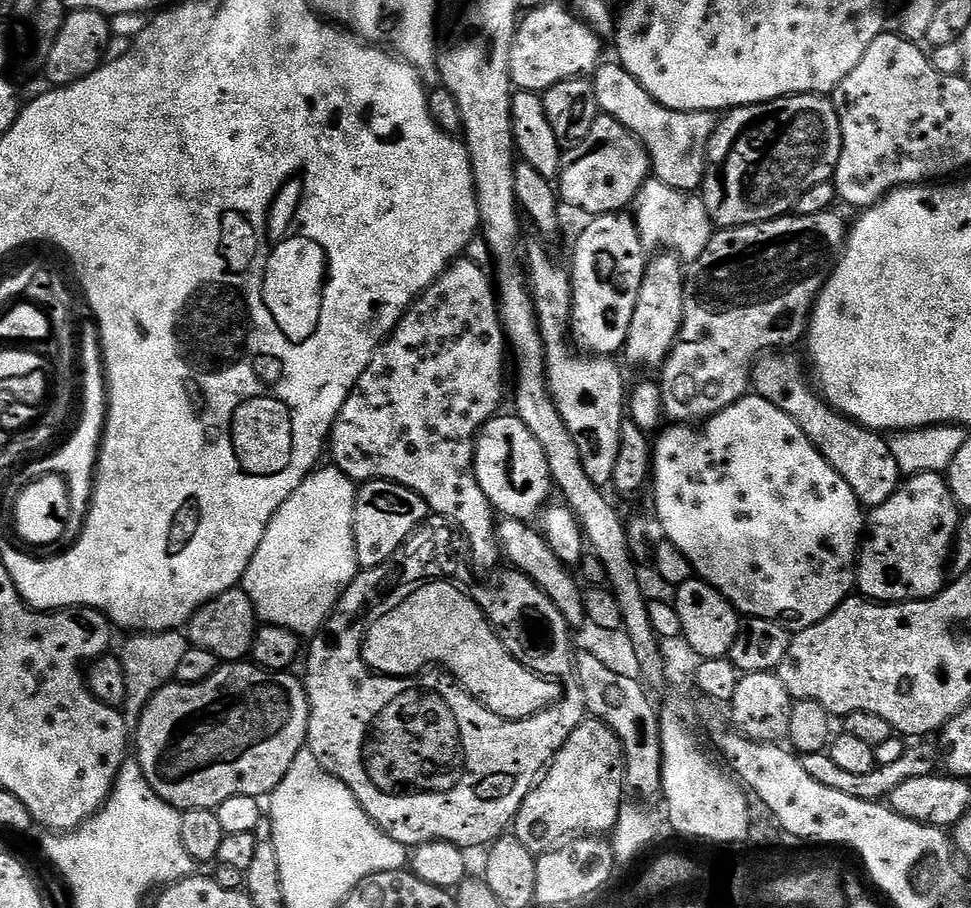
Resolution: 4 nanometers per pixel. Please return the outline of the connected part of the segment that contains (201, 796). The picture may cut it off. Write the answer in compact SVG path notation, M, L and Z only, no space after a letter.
M228 662L217 668L213 676L201 684L178 684L175 682L165 684L159 692L152 695L150 703L139 713L140 725L137 728L135 725L134 728L134 756L152 789L167 804L172 804L181 810L190 808L215 810L222 802L226 802L226 798L234 798L238 794L264 798L272 793L290 770L296 755L305 751L308 738L308 692L304 688L303 679L299 675L292 675L291 671L271 672L265 668L259 668L257 664L251 662Z

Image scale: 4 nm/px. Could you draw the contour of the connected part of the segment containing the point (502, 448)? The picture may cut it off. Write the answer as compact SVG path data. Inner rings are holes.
M497 414L486 421L476 437L474 467L478 486L482 486L486 498L501 517L531 521L549 503L548 495L553 495L550 466L542 446L538 446L538 438L526 430L515 414L504 415Z

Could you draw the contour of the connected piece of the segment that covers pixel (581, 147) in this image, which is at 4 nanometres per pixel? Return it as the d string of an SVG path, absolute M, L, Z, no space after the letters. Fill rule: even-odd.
M601 114L590 134L563 153L560 162L558 196L565 205L595 218L633 207L640 188L650 178L648 152L642 142L622 122Z

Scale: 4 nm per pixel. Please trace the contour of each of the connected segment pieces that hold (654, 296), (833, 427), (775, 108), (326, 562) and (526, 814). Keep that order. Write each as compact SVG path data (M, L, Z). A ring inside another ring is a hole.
M664 250L647 261L642 278L642 290L638 290L638 306L634 306L634 318L630 322L628 341L624 343L622 356L636 368L663 368L666 358L676 348L684 317L685 269L679 256Z
M768 354L756 361L752 370L755 395L766 398L766 402L778 406L782 414L798 422L798 426L820 451L822 458L826 458L826 462L834 466L834 470L850 486L850 490L854 490L861 506L868 510L882 506L882 502L890 499L902 483L898 463L890 452L887 439L879 432L869 432L861 424L855 424L841 412L831 408L827 400L814 391L809 373L806 368L804 373L799 358L788 355L792 354Z
M823 95L783 96L765 104L731 109L717 123L708 143L708 169L704 172L702 199L713 225L717 229L741 228L789 215L806 190L835 177L841 150L840 116L831 99Z
M335 466L317 467L282 502L282 506L274 514L272 521L266 526L266 534L262 534L262 542L258 550L254 550L254 558L250 558L250 566L242 581L245 594L254 602L257 621L272 624L275 628L285 628L295 632L301 638L311 638L324 627L328 616L340 601L340 595L350 586L356 576L356 543L354 542L354 510L356 509L357 485L349 476Z
M585 719L578 730L570 734L526 802L522 802L514 821L514 834L526 850L543 854L553 851L552 840L567 841L589 834L611 833L626 800L624 792L622 742L602 721Z

